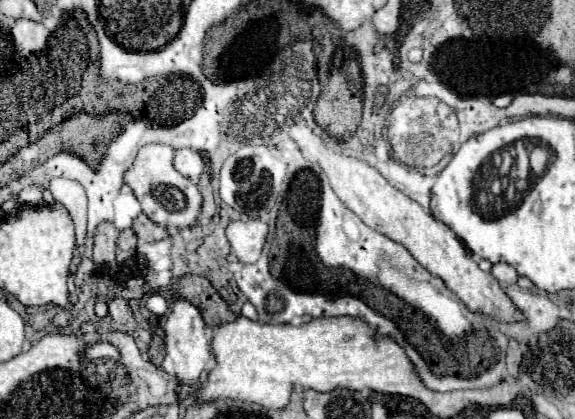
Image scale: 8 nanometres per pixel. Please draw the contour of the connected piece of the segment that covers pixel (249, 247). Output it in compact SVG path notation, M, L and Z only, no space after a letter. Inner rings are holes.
M260 219L234 221L228 225L226 235L232 245L232 253L242 263L256 263L268 235L268 225L262 223Z

